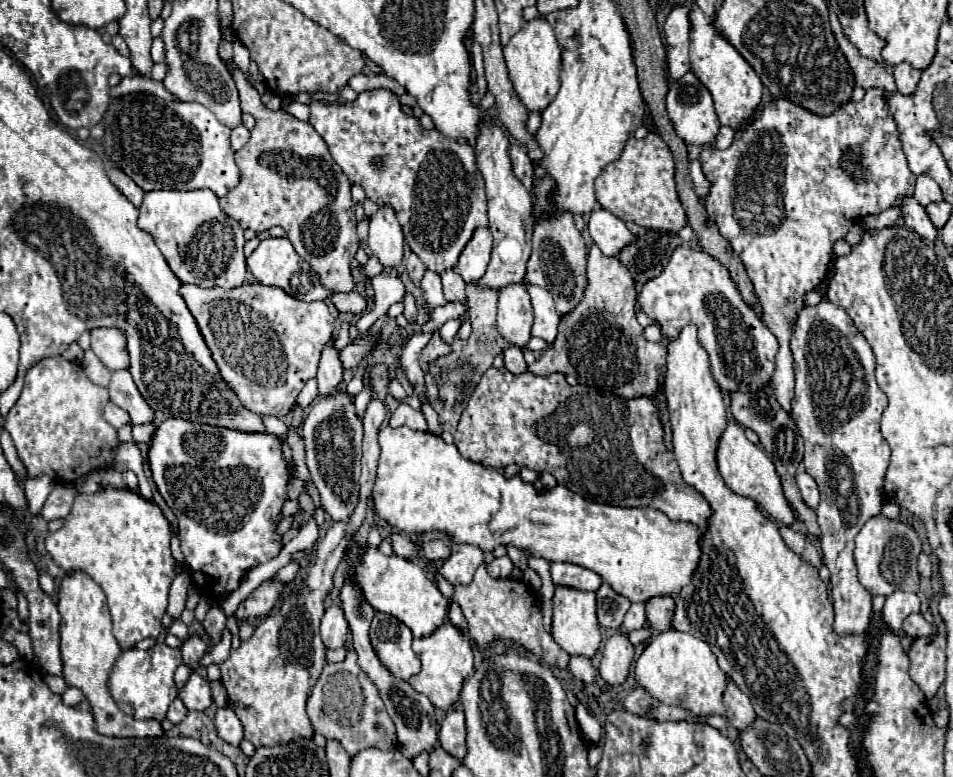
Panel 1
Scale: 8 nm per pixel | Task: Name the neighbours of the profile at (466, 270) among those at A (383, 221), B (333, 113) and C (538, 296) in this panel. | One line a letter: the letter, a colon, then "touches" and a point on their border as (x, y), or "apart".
A: apart
B: touches (467, 243)
C: apart

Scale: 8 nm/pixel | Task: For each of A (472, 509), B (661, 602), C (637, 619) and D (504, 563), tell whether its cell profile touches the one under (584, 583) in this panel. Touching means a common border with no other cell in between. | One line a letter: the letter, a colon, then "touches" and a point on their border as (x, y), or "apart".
A: touches (581, 566)
B: apart
C: apart
D: apart

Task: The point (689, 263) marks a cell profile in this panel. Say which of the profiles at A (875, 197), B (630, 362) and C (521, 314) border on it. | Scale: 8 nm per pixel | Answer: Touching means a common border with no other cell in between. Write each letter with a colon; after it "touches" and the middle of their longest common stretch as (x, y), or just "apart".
A: touches (776, 339)
B: touches (637, 298)
C: apart

